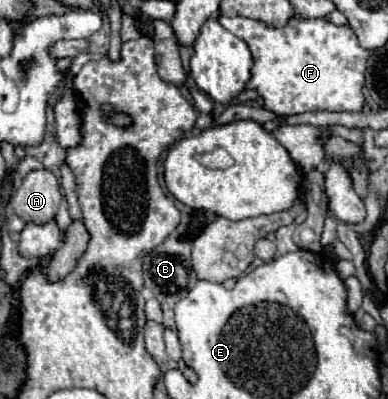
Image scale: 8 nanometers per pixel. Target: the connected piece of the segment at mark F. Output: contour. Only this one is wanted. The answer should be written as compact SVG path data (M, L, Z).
M220 16L220 24L242 38L250 48L254 62L250 70L252 78L244 88L256 90L264 100L264 108L276 114L272 122L266 122L268 132L280 128L286 116L302 114L306 110L360 112L364 108L366 100L362 86L370 50L360 48L350 26L336 26L328 18L302 20L296 16L278 28L244 16Z

